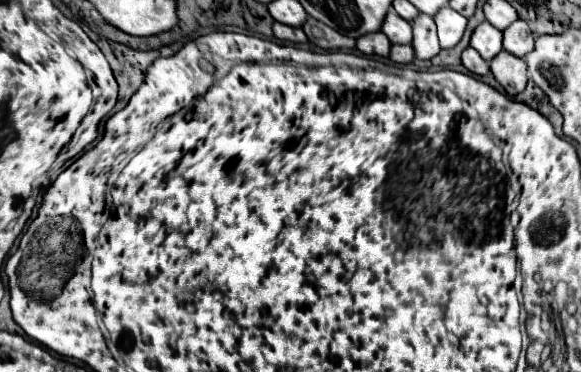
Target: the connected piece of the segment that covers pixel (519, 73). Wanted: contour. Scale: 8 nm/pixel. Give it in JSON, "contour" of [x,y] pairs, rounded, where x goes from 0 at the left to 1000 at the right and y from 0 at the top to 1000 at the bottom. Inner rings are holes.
{"contour":[[[862,137],[845,164],[845,196],[866,228],[866,239],[883,261],[893,255],[907,228],[907,175],[900,159]]]}

